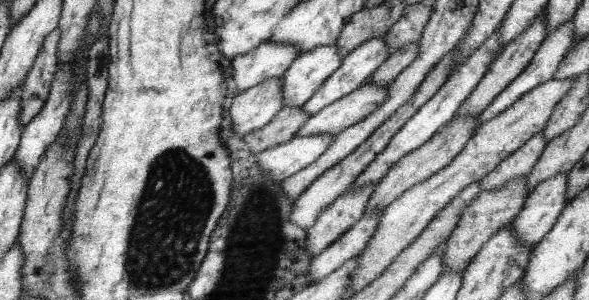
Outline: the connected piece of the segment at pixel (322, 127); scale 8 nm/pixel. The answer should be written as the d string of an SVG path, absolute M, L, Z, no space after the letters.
M369 82L361 84L354 92L323 108L321 112L312 115L302 125L297 135L299 137L330 133L336 135L343 129L363 122L367 116L377 111L389 97L388 85L376 85Z

